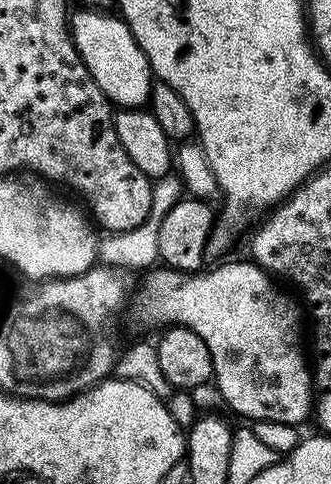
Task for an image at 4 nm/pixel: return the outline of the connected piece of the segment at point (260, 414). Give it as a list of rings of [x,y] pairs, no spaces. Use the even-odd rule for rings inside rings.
[[[227,262],[212,271],[199,270],[184,275],[171,267],[150,269],[135,302],[135,312],[147,326],[183,327],[195,331],[209,348],[213,378],[224,402],[235,412],[256,420],[295,427],[310,419],[314,409],[313,374],[301,348],[301,316],[296,304],[281,290],[272,275],[258,264]]]

